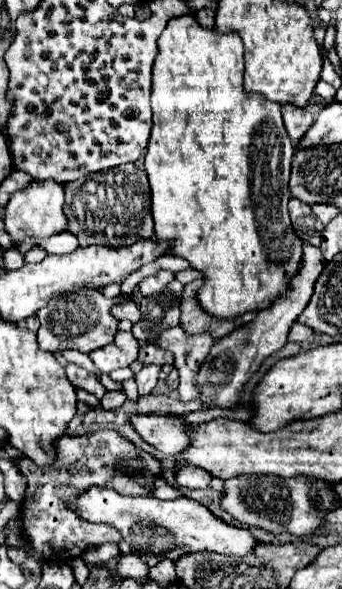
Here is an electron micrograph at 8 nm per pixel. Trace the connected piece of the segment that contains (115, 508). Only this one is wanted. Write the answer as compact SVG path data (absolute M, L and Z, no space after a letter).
M92 486L76 500L68 502L68 506L86 522L104 522L114 526L130 544L132 554L136 554L148 566L156 566L164 558L176 560L186 552L198 550L246 556L256 546L256 540L250 530L234 528L222 522L206 506L190 498L156 500L152 496L122 496L116 490Z

